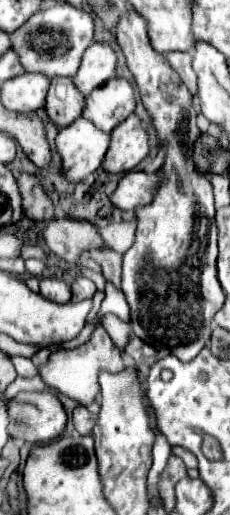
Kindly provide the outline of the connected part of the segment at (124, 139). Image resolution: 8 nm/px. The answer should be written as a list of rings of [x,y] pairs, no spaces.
[[[132,114],[112,130],[104,170],[110,174],[128,172],[136,168],[148,156],[148,152],[150,152],[148,132],[142,120],[136,114]]]

